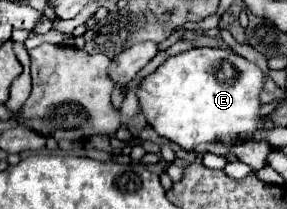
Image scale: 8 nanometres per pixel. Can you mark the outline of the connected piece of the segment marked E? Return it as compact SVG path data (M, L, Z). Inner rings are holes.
M196 47L196 49L190 49L190 51L184 51L184 53L180 53L180 55L170 57L164 65L160 65L154 73L150 73L150 75L144 79L144 83L138 87L138 99L140 99L140 109L142 109L142 113L146 115L148 123L152 125L152 129L154 129L160 137L166 137L168 141L180 145L184 151L194 151L194 147L200 145L200 143L228 143L228 145L234 145L234 143L238 143L238 141L252 139L252 135L254 135L256 129L258 129L258 123L262 121L262 117L258 115L258 111L260 111L260 105L262 105L262 103L260 103L260 93L262 93L262 89L264 89L264 81L266 81L266 77L264 77L264 73L260 71L260 67L256 67L256 65L250 63L248 59L236 55L234 51L226 51L226 49L198 49L198 47Z

